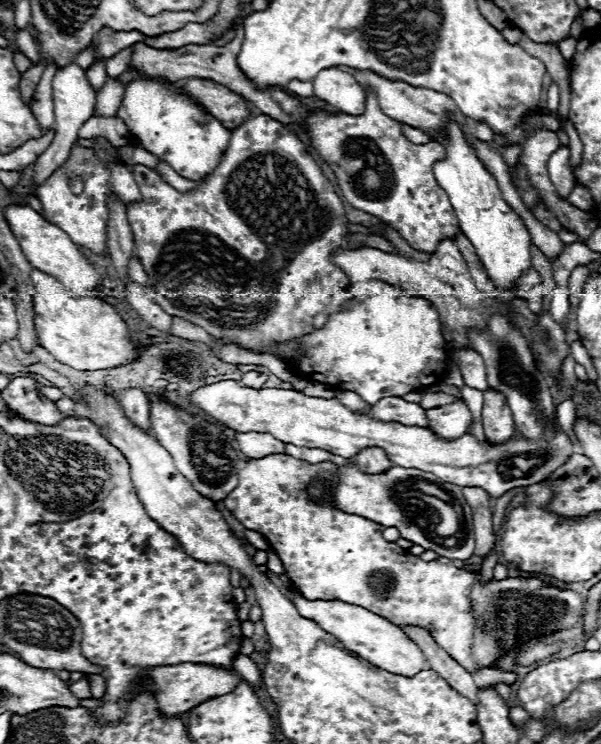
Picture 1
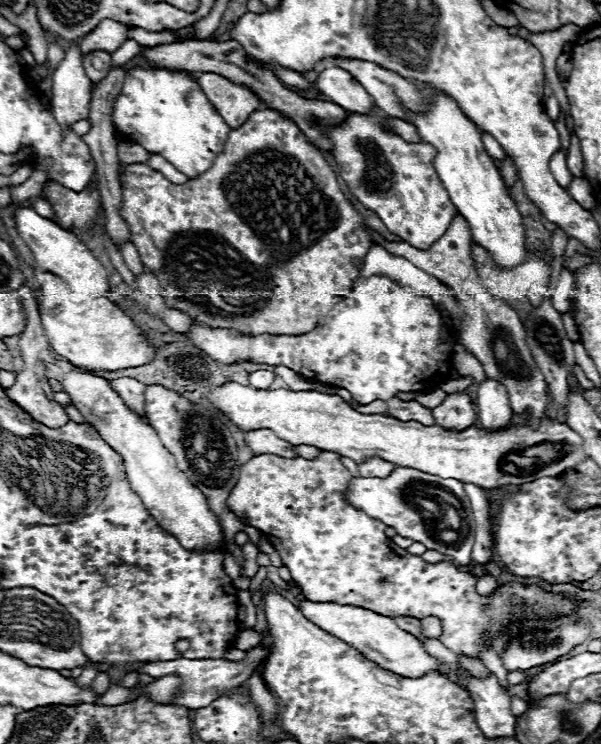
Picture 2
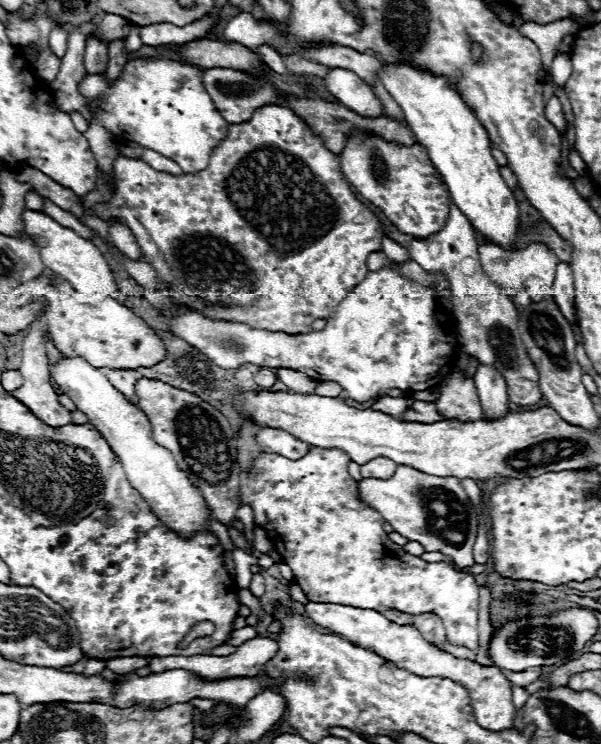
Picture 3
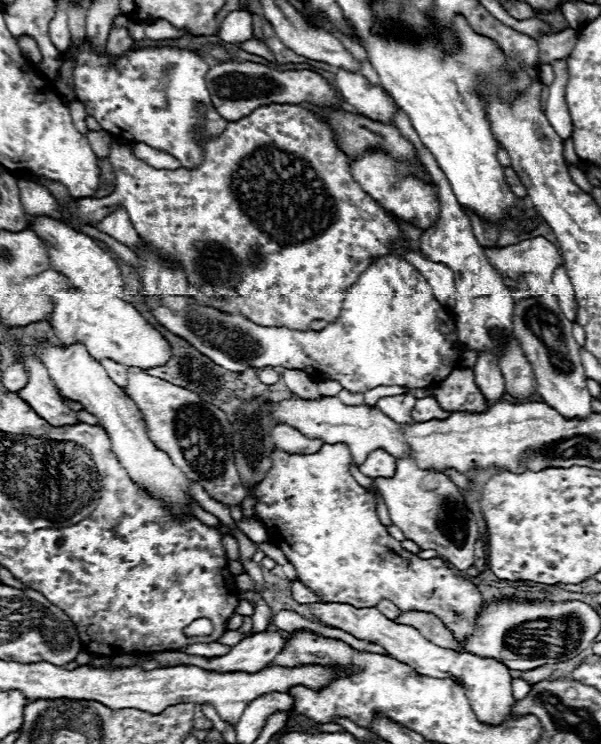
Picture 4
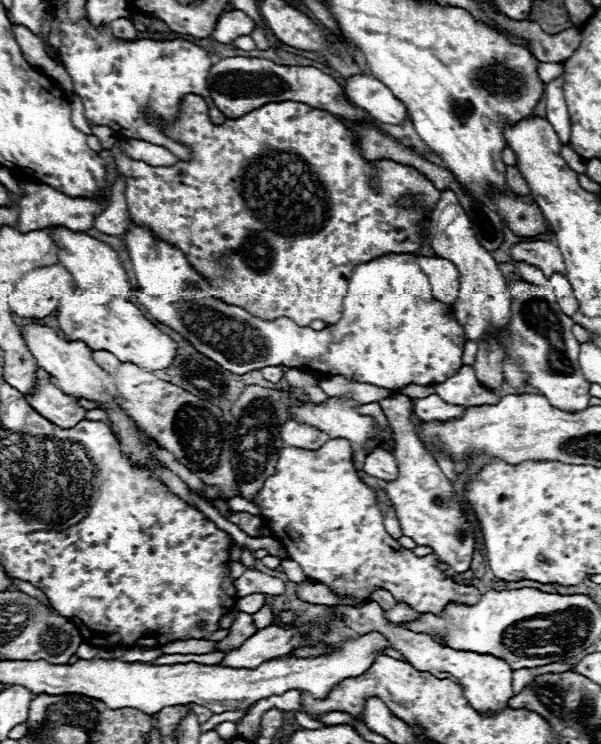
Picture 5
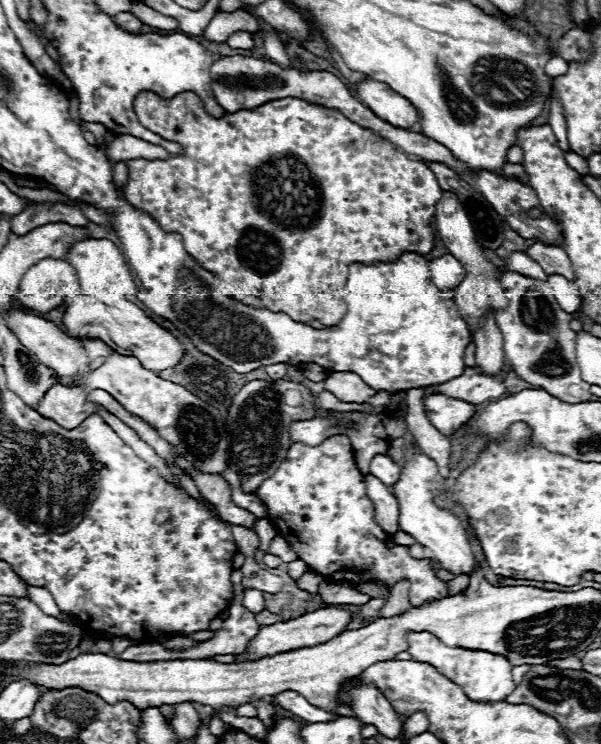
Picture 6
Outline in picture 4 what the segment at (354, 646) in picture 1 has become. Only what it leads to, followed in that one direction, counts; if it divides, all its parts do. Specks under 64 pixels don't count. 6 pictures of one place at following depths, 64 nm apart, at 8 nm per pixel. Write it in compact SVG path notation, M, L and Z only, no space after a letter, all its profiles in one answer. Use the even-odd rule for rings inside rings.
M316 602L316 604L310 604L310 612L326 626L344 630L358 640L382 646L386 650L386 656L412 666L412 670L416 670L418 674L432 676L432 678L452 678L454 682L462 684L464 688L468 688L470 706L476 718L480 718L480 722L498 726L500 722L504 722L504 718L512 714L512 702L514 702L512 676L510 676L510 670L502 662L494 658L480 658L476 654L460 654L454 650L440 648L432 644L430 640L426 640L414 626L396 624L388 620L378 608L354 608L350 604Z

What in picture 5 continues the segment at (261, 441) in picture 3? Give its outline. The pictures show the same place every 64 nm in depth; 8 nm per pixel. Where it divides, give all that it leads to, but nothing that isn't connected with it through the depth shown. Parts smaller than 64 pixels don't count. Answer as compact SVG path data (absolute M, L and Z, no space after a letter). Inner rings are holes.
M288 420L280 428L280 440L284 446L294 446L294 448L304 448L304 450L318 450L322 442L326 442L326 434L322 434L316 428L302 426L294 420Z

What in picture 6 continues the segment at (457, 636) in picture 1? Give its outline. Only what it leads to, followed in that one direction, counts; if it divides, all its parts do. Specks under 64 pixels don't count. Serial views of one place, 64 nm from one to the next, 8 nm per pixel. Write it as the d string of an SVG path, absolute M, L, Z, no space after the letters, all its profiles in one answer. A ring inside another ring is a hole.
M348 436L326 438L320 446L292 444L288 448L284 462L280 462L276 474L272 474L272 478L260 484L260 488L256 490L256 496L264 502L268 510L268 520L272 520L280 536L292 546L298 560L304 560L312 572L328 578L330 582L336 582L336 584L338 582L354 582L354 584L380 582L386 588L392 588L396 582L408 580L410 582L408 596L412 606L422 606L424 602L454 596L448 590L448 582L442 582L438 576L434 582L434 570L432 570L430 558L422 558L422 560L412 558L410 550L396 546L392 538L374 520L374 506L372 506L372 500L366 496L364 476L356 468L354 450Z

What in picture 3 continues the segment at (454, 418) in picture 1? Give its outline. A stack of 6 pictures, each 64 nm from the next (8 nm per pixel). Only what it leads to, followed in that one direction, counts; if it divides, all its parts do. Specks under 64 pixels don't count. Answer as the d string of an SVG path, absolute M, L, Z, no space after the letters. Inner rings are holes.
M452 372L442 384L442 396L436 402L442 418L460 418L460 422L472 422L472 418L482 418L482 406L474 388L474 382L464 376L464 372Z

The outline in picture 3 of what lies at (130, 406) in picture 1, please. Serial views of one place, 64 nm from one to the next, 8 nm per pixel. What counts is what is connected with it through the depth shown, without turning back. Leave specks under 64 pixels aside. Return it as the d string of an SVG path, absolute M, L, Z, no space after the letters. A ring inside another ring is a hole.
M106 370L106 374L108 374L108 380L112 382L112 386L116 386L116 390L120 390L128 398L128 402L138 406L138 396L136 396L136 388L134 388L138 378L130 370Z

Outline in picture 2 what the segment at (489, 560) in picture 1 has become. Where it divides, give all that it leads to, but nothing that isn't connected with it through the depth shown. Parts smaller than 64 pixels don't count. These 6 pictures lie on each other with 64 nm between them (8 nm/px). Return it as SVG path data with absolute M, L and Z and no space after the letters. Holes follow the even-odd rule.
M484 571L484 575L478 579L476 588L480 595L488 595L492 590L497 587L495 579L488 573Z

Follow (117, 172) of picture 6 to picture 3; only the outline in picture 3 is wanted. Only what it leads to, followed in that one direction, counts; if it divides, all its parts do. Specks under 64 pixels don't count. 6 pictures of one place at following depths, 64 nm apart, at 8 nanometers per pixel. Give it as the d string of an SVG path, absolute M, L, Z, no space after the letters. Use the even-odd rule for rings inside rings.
M122 220L118 222L118 226L110 228L110 236L112 236L114 244L118 246L118 250L120 250L126 258L130 258L130 260L140 260L140 258L142 258L140 248L138 248L138 244L136 244L136 238L132 236L130 228L128 228Z

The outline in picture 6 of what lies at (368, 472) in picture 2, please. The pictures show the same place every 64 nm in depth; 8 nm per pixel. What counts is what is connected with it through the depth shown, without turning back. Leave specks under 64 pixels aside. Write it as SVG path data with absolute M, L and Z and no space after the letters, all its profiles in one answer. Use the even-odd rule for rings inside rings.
M376 454L368 466L368 472L382 480L386 486L392 486L400 478L400 466L388 454Z

